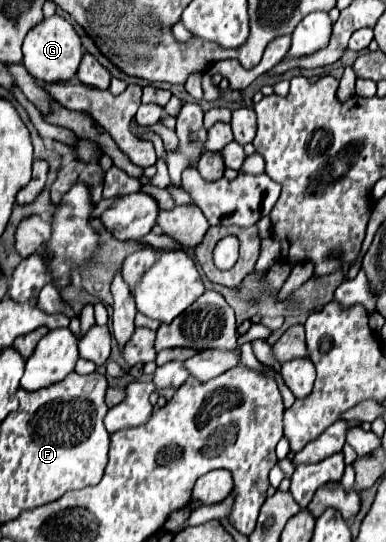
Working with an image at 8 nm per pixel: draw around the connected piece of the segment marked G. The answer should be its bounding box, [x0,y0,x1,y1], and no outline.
[23,16,85,84]

